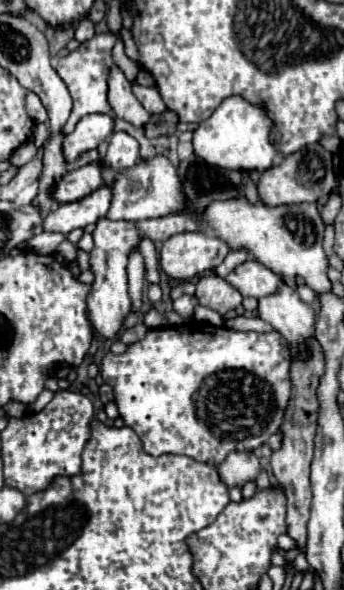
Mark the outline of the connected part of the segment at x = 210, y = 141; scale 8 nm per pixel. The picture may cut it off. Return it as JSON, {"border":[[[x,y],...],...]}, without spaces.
{"border":[[[234,95],[224,99],[212,117],[202,121],[194,131],[194,153],[216,167],[238,171],[266,171],[272,167],[278,155],[276,145],[270,141],[272,127],[274,121],[266,115],[266,109],[262,105],[254,105],[240,95]]]}

